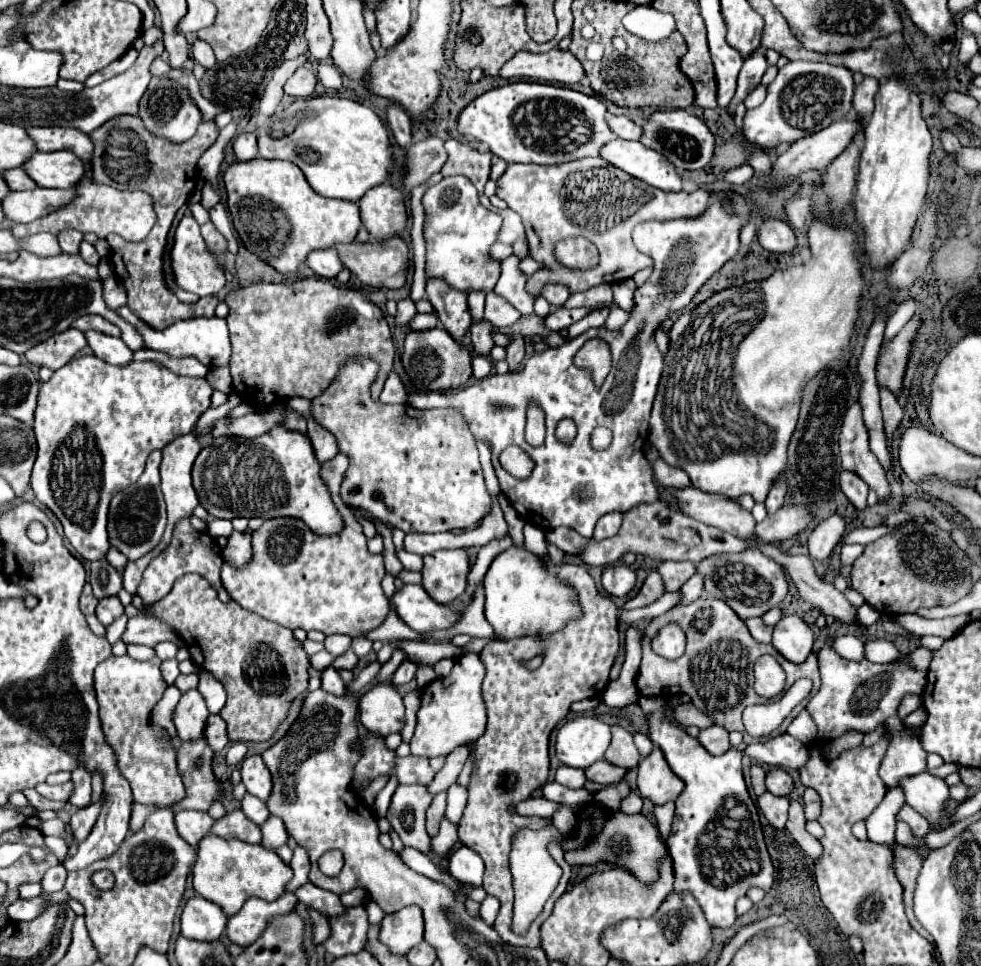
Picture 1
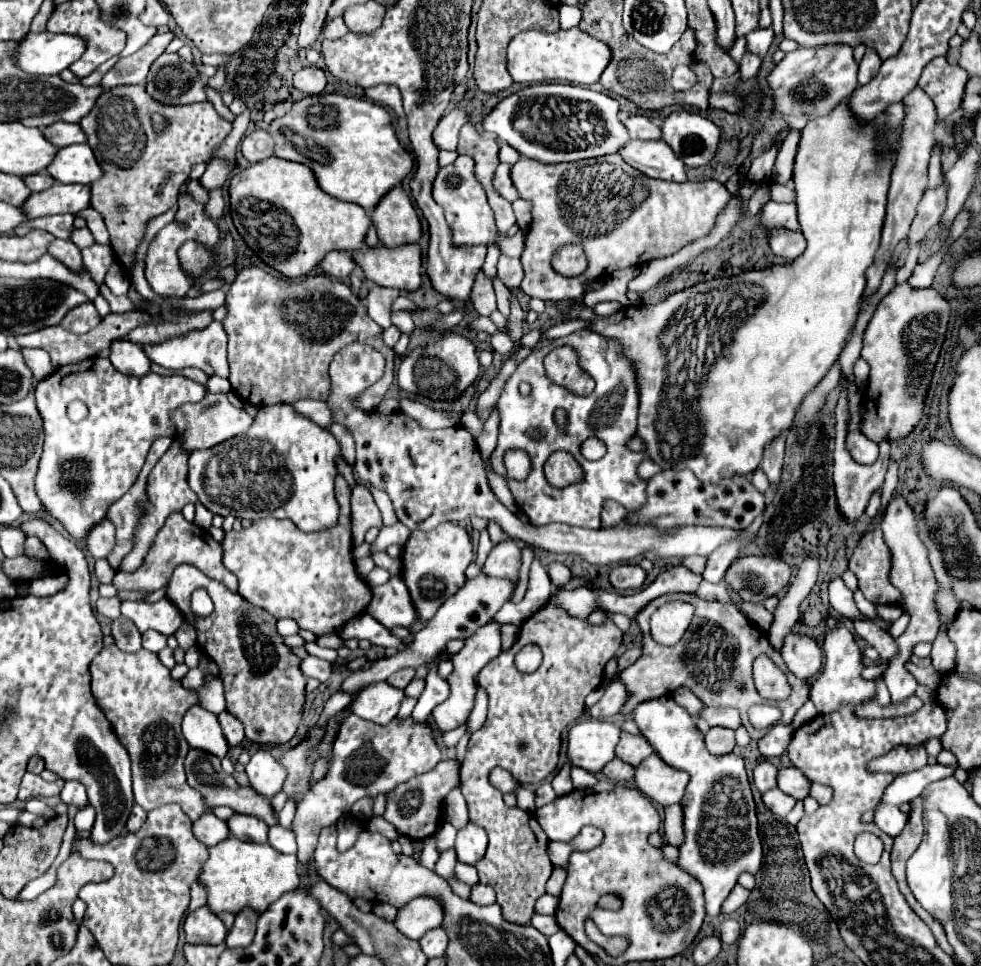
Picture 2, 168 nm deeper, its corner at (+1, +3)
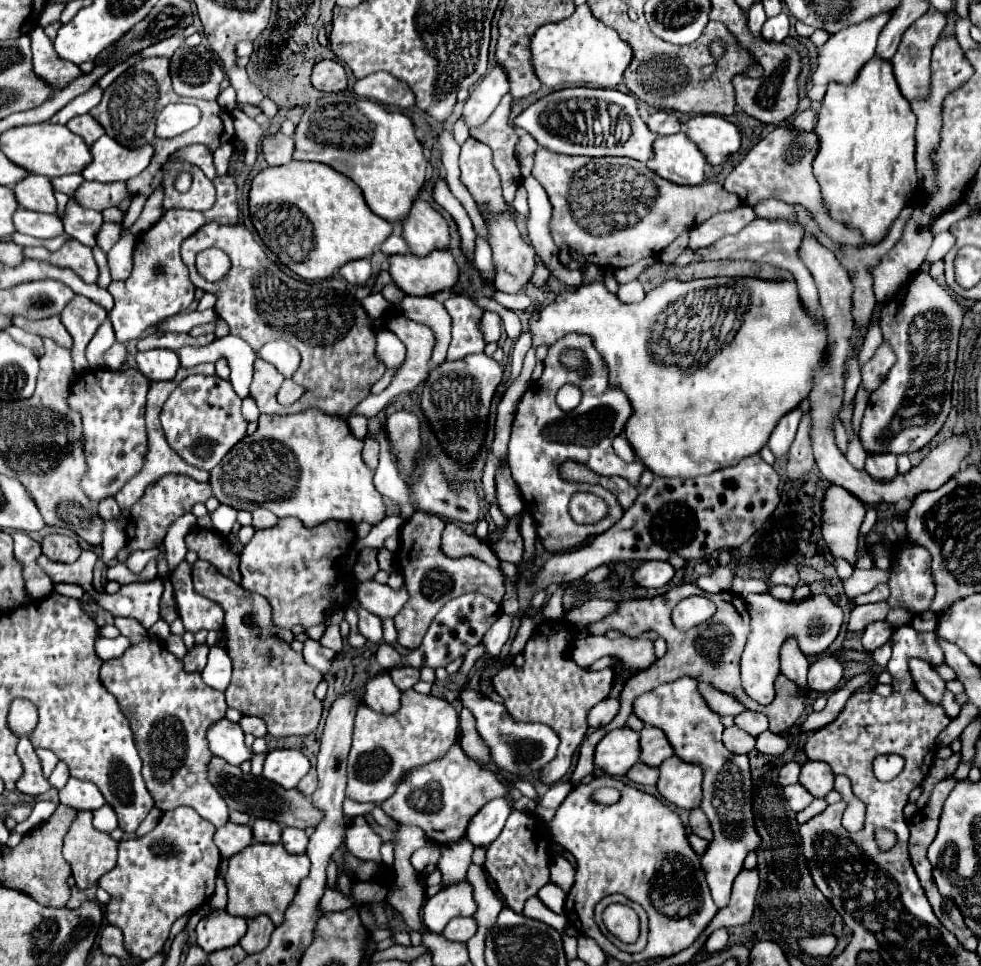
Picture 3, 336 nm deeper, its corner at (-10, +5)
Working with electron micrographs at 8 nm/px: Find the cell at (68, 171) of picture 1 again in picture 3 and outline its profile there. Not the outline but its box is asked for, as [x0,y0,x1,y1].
[81,137,151,181]

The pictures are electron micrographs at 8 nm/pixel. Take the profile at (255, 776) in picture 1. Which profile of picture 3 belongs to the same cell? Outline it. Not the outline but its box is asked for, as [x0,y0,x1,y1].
[263,749,309,789]

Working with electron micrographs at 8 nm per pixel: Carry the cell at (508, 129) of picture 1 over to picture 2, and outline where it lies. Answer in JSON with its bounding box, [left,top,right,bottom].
[484,83,630,163]

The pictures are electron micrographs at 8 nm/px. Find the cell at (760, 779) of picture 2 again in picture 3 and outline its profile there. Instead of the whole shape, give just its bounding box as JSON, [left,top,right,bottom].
[777,761,801,787]

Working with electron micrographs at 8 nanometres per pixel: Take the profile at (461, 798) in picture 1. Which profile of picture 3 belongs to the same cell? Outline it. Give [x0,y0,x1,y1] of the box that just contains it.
[437,839,475,885]

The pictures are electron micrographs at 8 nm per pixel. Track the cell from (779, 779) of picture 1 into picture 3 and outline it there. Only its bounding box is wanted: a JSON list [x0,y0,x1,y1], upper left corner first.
[799,761,833,797]

